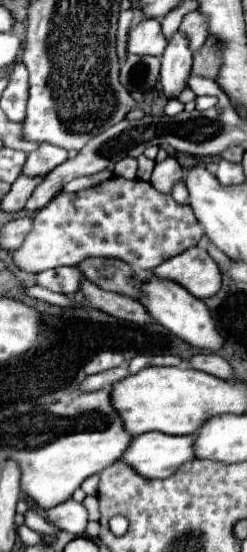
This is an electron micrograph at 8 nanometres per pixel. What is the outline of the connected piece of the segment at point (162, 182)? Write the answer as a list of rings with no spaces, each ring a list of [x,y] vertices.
[[[169,156],[165,162],[159,162],[155,164],[155,170],[153,170],[153,176],[151,176],[151,184],[161,190],[163,194],[171,194],[173,186],[183,180],[183,170],[179,166],[179,162]]]

